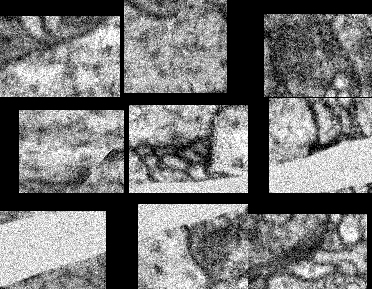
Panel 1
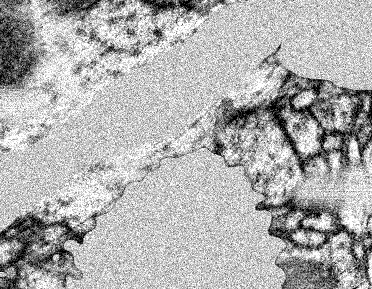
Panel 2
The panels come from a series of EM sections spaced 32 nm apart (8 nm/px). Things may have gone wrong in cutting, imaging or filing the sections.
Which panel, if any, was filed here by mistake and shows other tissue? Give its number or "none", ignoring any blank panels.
none

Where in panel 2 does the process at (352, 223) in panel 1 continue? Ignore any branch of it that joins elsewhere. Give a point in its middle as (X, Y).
(354, 214)

